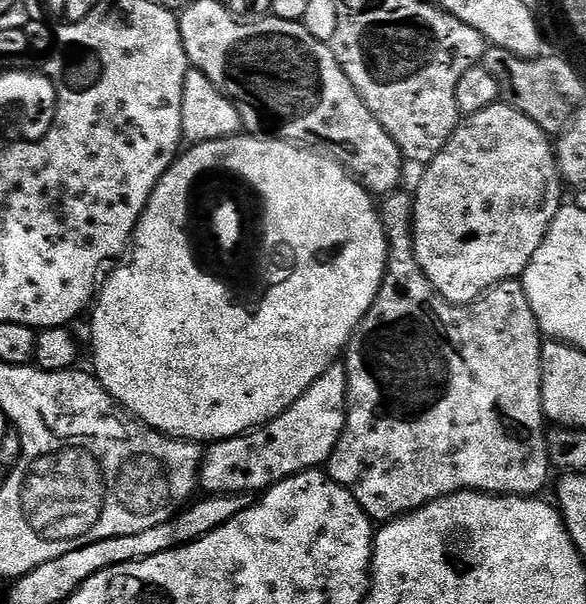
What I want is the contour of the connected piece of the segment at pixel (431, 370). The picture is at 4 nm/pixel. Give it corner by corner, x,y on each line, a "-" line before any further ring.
397,191
387,194
379,202
378,208
380,210
380,221
384,225
384,234
388,240
388,262
386,263
386,271
382,279
382,287
378,291
378,295
374,299
374,303
370,307
370,311
361,320
360,325
356,328
355,333
352,335
351,341
348,342
346,350
346,372
348,375
348,414
346,415
346,423
342,435
338,439
338,443
332,452
332,458
328,461
326,466
327,476
330,478
332,484
341,485
347,493
353,497
354,500
360,505
360,508
368,514
369,518
376,523
389,523
396,521
397,518
402,518
405,515
412,514
433,502
440,501
441,498
451,498
453,495
464,495
470,490
476,495
536,495
540,488
548,481
548,473
550,474
550,462
548,460
548,443
546,440
546,432
544,433
544,425
546,426
546,418
544,416
544,408
542,407
542,371
540,370
540,351
542,348
542,334
538,323
534,319
534,313
530,311
530,303
524,294
524,286
519,280
506,281
502,285
497,285
495,289
488,290
479,301
465,305
463,307
456,307
451,310
452,317
448,317
450,306
447,301
443,300
439,293
433,289
432,285
426,279
426,275
422,271
422,267
416,258
414,251
414,243
412,242
412,203
414,200
411,192
404,193
405,191

